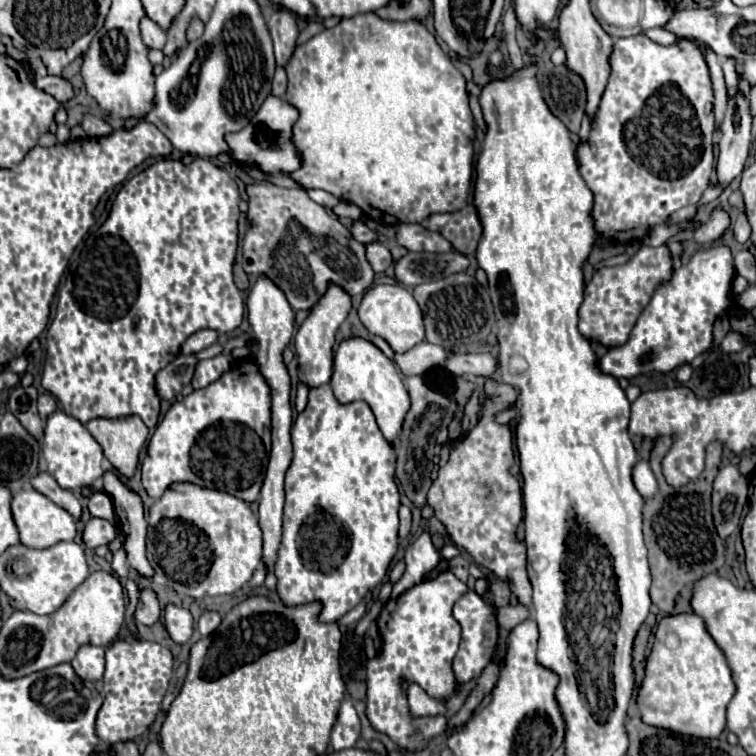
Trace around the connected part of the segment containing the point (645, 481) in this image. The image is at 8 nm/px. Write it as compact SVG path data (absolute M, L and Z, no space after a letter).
M640 460L636 464L636 470L632 472L632 478L634 478L634 486L636 490L644 496L644 498L650 498L658 492L658 482L650 470L650 464L646 460Z

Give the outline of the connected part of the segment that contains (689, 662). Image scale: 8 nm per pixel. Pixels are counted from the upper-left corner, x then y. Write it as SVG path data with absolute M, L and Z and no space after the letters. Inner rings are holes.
M698 614L666 616L660 620L654 638L654 648L648 654L646 678L638 692L638 706L644 722L696 738L718 738L726 728L726 706L736 694L736 684L732 682L732 670L724 652L708 634L706 622Z

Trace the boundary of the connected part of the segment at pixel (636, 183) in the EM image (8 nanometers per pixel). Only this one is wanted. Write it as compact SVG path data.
M638 34L632 38L620 38L614 44L612 56L610 56L610 66L612 66L612 74L608 80L608 86L604 90L604 96L600 100L600 108L598 114L592 122L592 134L588 138L586 144L578 146L578 162L580 162L580 174L586 180L588 188L594 194L594 210L592 216L596 220L596 230L610 240L616 240L620 244L628 244L632 240L644 240L644 236L656 226L656 224L666 224L670 214L674 214L676 210L684 208L684 200L690 200L690 204L696 204L704 190L710 186L710 174L714 172L714 146L712 146L712 136L714 136L714 110L712 110L712 84L710 84L710 74L708 74L708 66L704 66L704 56L702 56L702 48L698 48L694 42L688 40L678 40L674 46L660 46L652 40L648 40L648 36Z

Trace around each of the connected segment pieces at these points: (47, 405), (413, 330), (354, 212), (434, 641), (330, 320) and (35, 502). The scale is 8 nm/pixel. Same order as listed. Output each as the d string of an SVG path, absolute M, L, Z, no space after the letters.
M42 394L38 398L38 412L40 412L42 420L46 420L56 408L58 408L58 402L56 402L56 398L52 394Z
M386 284L372 286L362 298L358 316L370 334L384 338L388 342L388 346L398 354L408 352L410 348L414 348L416 344L420 344L424 340L422 310L420 310L418 302L414 300L414 296L402 286L386 286Z
M340 202L332 212L338 214L338 216L352 218L352 220L358 220L362 216L362 210L358 206L354 206L354 204L348 204L348 202Z
M446 570L432 580L424 580L420 584L412 586L410 590L400 594L396 600L388 600L382 614L378 616L378 628L380 628L380 636L382 636L382 652L374 660L370 660L368 668L366 668L366 684L368 684L366 712L368 712L372 726L380 732L386 732L400 748L420 750L426 746L426 742L430 738L446 732L444 716L418 718L418 720L414 720L410 716L406 694L400 690L400 682L402 680L418 682L430 696L434 696L438 700L454 694L456 682L454 682L454 674L452 674L450 666L452 666L452 660L454 660L458 644L460 644L460 624L452 618L452 606L454 606L456 598L460 598L460 594L464 594L466 590L468 590L468 586L464 582L460 582L450 570Z
M330 286L328 294L310 310L308 318L296 332L296 354L298 354L298 378L308 388L320 388L330 382L334 370L334 336L342 320L348 316L350 298L338 286Z
M28 488L28 490L22 490L22 492L14 494L12 514L16 518L16 526L18 526L18 532L20 532L20 542L28 548L50 548L58 542L74 540L76 534L78 534L76 518L70 512L66 512L64 508L56 506L44 494L36 492L34 488Z

